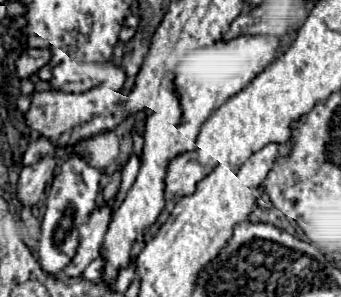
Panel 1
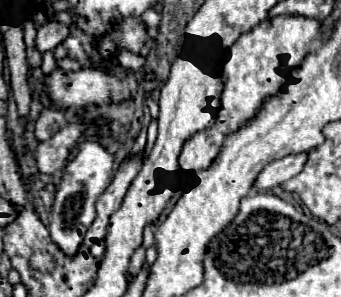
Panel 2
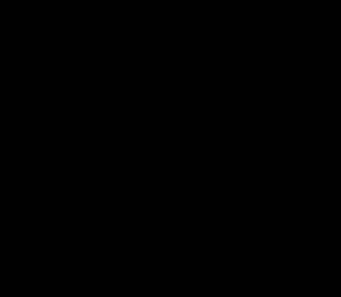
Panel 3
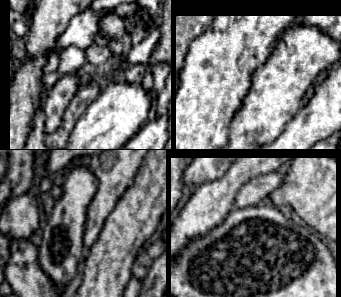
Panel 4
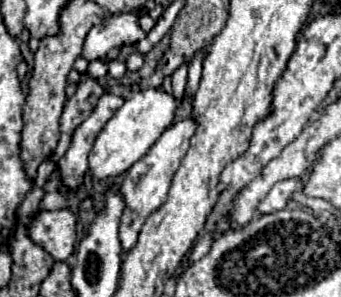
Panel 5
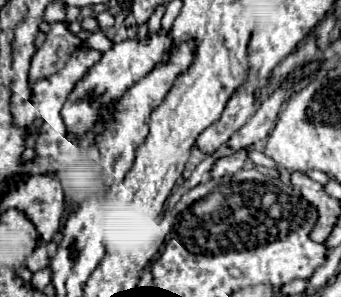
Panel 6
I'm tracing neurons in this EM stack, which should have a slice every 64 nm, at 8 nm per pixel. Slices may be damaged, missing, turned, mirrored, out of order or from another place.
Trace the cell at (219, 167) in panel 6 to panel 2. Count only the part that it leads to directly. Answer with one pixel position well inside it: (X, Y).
(281, 171)

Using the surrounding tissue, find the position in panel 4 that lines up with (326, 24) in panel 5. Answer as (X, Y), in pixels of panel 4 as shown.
(308, 30)

